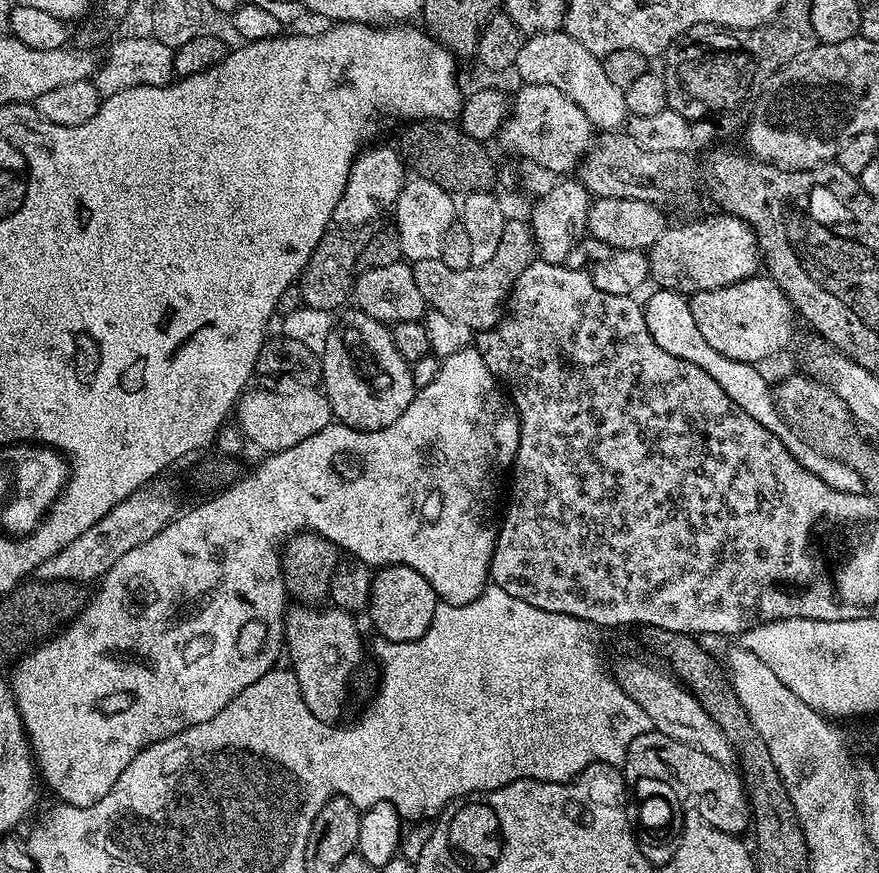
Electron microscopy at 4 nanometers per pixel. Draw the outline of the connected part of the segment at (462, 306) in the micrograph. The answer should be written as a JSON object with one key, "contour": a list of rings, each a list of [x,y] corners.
{"contour":[[[509,219],[504,226],[502,242],[498,242],[498,251],[494,253],[494,258],[490,258],[490,262],[477,268],[450,270],[450,266],[446,266],[446,262],[439,259],[417,260],[410,268],[411,287],[418,294],[422,294],[425,305],[431,311],[446,314],[446,318],[454,318],[454,322],[479,334],[495,328],[500,323],[502,309],[518,274],[526,270],[526,266],[532,263],[536,255],[536,243],[529,225],[523,219]]]}

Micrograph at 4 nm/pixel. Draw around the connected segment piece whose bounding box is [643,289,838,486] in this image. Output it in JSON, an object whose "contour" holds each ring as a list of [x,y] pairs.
{"contour":[[[655,289],[653,295],[648,302],[643,305],[644,317],[646,318],[646,326],[650,331],[654,342],[667,351],[674,358],[680,358],[683,361],[691,362],[699,369],[705,370],[706,374],[713,378],[727,394],[727,397],[738,405],[740,409],[745,410],[750,418],[754,418],[756,422],[765,426],[770,430],[783,445],[793,454],[795,461],[800,466],[809,470],[810,473],[822,479],[828,486],[837,486],[838,478],[836,478],[837,457],[829,456],[828,453],[820,451],[810,446],[800,435],[795,434],[793,428],[780,416],[780,412],[776,406],[778,405],[774,390],[770,388],[767,378],[760,372],[757,365],[750,363],[738,362],[736,359],[728,358],[724,354],[720,354],[718,350],[707,342],[702,335],[702,330],[698,329],[698,324],[694,320],[691,303],[689,299],[678,292],[672,292],[668,289]]]}

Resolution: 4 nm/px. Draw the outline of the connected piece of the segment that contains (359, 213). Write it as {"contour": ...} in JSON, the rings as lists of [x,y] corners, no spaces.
{"contour":[[[368,146],[361,151],[352,164],[352,169],[348,175],[346,186],[342,190],[342,198],[338,198],[338,206],[332,215],[333,221],[340,226],[368,226],[376,220],[384,211],[391,209],[396,203],[398,194],[404,189],[406,183],[405,161],[402,159],[401,153],[395,147],[392,148],[372,148],[376,146]]]}

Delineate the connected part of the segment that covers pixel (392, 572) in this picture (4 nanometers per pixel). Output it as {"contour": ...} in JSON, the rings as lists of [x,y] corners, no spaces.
{"contour":[[[389,564],[381,567],[372,577],[372,589],[366,612],[367,615],[372,615],[372,624],[380,631],[379,635],[383,639],[394,642],[410,642],[422,638],[422,634],[426,634],[426,630],[432,624],[437,603],[436,591],[432,589],[430,582],[426,582],[426,578],[422,578],[422,574],[418,574],[418,570],[405,564]]]}

